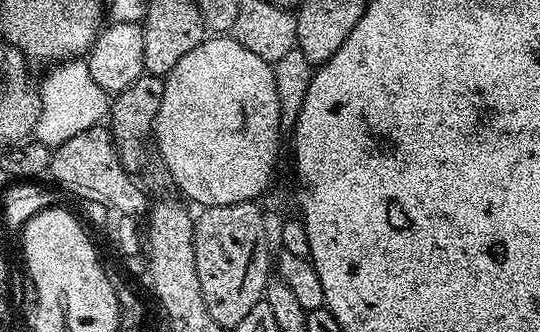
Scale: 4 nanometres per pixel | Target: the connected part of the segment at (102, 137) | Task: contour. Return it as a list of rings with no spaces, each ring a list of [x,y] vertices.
[[[99,126],[80,130],[76,138],[68,138],[59,148],[50,154],[49,179],[63,184],[79,194],[89,194],[95,198],[109,198],[108,196],[134,196],[139,194],[140,188],[134,184],[132,177],[126,172],[118,157],[114,136],[109,127]]]

